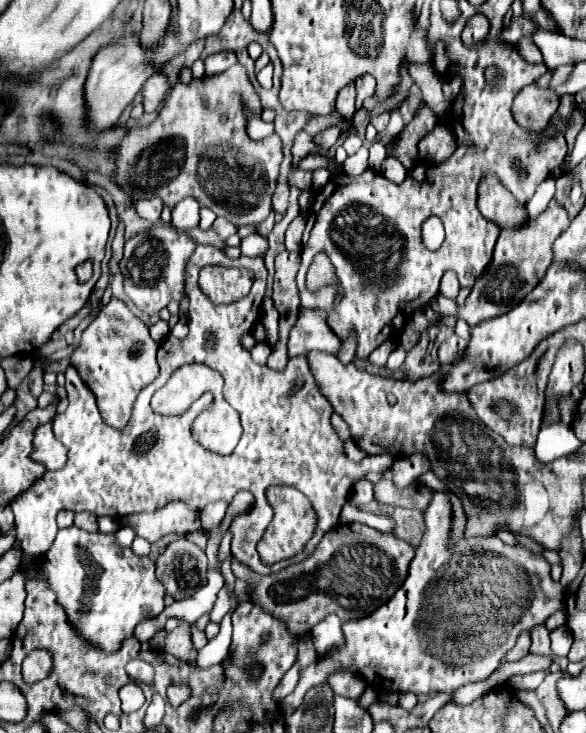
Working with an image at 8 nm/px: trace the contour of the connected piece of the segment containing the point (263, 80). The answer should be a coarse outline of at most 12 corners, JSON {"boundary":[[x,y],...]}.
{"boundary":[[269,62],[257,74],[259,84],[272,86],[273,64]]}

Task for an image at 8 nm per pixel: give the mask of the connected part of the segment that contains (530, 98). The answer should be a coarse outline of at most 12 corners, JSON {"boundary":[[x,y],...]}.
{"boundary":[[524,87],[512,112],[522,126],[538,130],[558,108],[550,87]]}

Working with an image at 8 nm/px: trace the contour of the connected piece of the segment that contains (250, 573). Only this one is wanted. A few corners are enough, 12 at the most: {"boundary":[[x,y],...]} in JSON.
{"boundary":[[354,522],[276,574],[238,560],[252,604],[304,638],[402,586],[414,548]]}

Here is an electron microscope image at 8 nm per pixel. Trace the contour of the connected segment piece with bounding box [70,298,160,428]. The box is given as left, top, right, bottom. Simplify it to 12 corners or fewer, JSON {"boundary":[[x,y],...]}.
{"boundary":[[118,298],[70,364],[108,426],[124,428],[158,378],[148,326]]}

